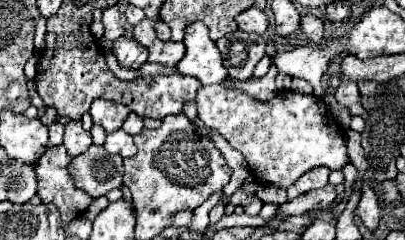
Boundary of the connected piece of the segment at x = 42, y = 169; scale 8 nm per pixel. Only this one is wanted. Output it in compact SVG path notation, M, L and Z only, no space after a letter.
M60 144L48 148L34 168L36 184L38 184L36 194L44 204L54 204L60 210L64 224L82 216L92 204L92 198L88 198L84 190L78 190L74 186L74 178L70 178L70 170L68 170L70 160L72 158L66 154L64 146Z

